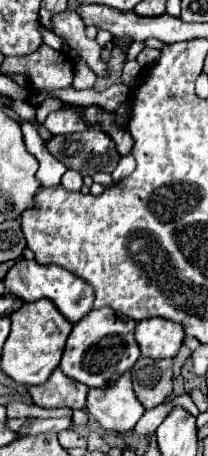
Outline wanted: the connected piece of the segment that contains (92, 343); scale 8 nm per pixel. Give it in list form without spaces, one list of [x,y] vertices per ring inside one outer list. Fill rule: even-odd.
[[[108,306],[100,310],[90,310],[72,328],[64,348],[60,370],[72,380],[82,382],[90,388],[110,386],[140,358],[140,348],[134,338],[134,330],[136,322],[130,322],[128,318],[118,318],[118,314],[114,314],[114,310],[110,310]]]

